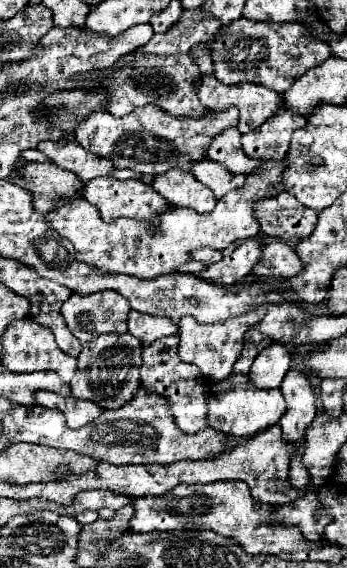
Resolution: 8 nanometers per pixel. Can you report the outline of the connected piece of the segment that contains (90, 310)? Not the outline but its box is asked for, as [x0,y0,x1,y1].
[61,289,131,343]

